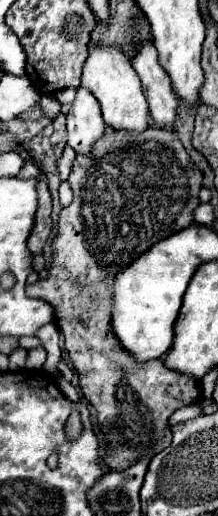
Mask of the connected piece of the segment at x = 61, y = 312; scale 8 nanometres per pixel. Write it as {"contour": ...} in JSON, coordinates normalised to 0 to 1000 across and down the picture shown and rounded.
{"contour":[[[697,244],[679,248],[661,260],[642,260],[642,267],[569,267],[569,260],[532,260],[532,256],[505,256],[486,260],[477,267],[459,267],[459,275],[440,275],[431,283],[431,295],[422,295],[422,306],[367,306],[349,302],[339,310],[339,322],[330,322],[330,333],[321,333],[321,345],[312,345],[330,368],[339,368],[339,391],[294,403],[275,411],[275,430],[266,430],[266,457],[248,461],[239,469],[239,516],[229,516],[229,539],[220,543],[174,543],[156,554],[119,554],[119,570],[138,578],[183,578],[183,581],[211,581],[239,589],[248,605],[257,605],[257,628],[275,636],[275,643],[294,647],[303,655],[303,678],[321,686],[321,698],[339,705],[339,713],[367,721],[367,752],[394,767],[394,775],[440,791],[450,798],[450,818],[459,818],[459,829],[486,845],[486,857],[495,857],[495,876],[486,876],[486,899],[514,907],[514,911],[550,911],[550,907],[587,907],[587,899],[624,895],[633,888],[688,880],[688,876],[734,876],[752,872],[780,853],[789,853],[789,841],[780,841],[780,826],[771,826],[771,806],[835,791],[835,787],[862,787],[862,783],[899,783],[908,771],[917,771],[917,752],[899,744],[899,736],[881,729],[844,729],[844,725],[817,725],[798,717],[771,717],[752,709],[743,698],[679,698],[679,702],[624,702],[624,694],[550,667],[550,659],[532,655],[532,647],[514,643],[514,597],[523,597],[523,543],[532,535],[587,519],[633,496],[651,496],[661,488],[679,488],[706,473],[725,473],[734,465],[771,461],[780,453],[798,450],[826,450],[862,438],[890,434],[890,407],[917,399],[917,384],[908,384],[908,372],[927,364],[927,333],[881,318],[862,295],[844,291],[844,283],[826,279],[817,264],[798,252],[771,252],[771,248],[725,248],[725,244]]]}

